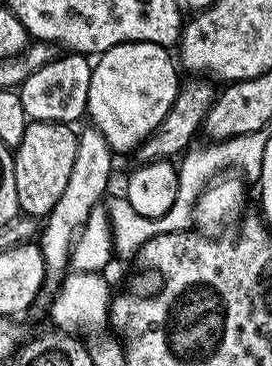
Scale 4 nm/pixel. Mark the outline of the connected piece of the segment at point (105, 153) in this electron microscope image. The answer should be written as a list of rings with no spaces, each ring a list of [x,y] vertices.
[[[87,127],[84,133],[78,134],[78,138],[77,159],[73,159],[73,172],[69,174],[69,183],[65,183],[65,191],[61,194],[61,199],[57,199],[57,207],[53,207],[53,211],[47,214],[37,237],[37,244],[45,259],[47,272],[47,278],[43,281],[43,290],[39,293],[38,299],[38,304],[43,307],[50,306],[63,278],[69,272],[72,245],[79,236],[80,229],[89,219],[91,209],[99,207],[108,196],[107,184],[111,181],[113,152],[105,135],[99,129]]]

